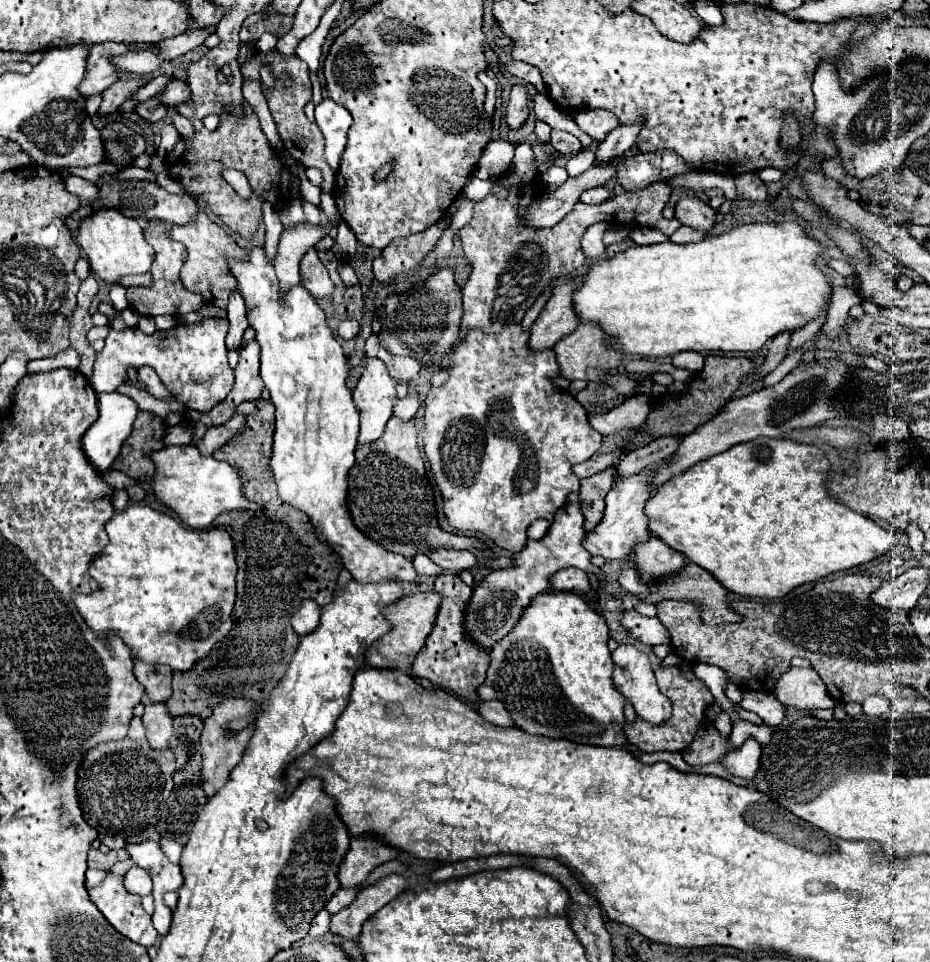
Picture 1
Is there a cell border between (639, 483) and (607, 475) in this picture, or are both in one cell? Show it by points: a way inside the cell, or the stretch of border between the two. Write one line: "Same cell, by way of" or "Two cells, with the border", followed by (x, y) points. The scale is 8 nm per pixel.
Two cells, with the border (586, 533), (593, 532), (597, 524), (601, 523), (602, 515), (604, 515), (605, 496), (607, 496), (617, 480)

